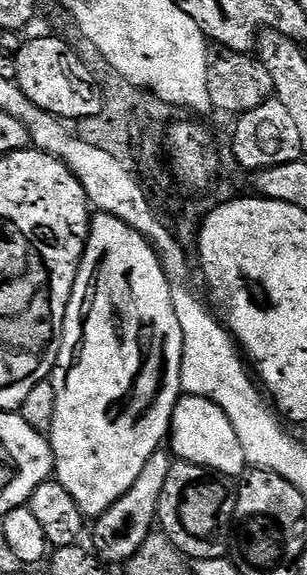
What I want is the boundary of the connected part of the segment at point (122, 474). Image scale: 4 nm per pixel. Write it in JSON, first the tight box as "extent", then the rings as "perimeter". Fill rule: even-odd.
{"extent":[48,212,183,519],"perimeter":[[[98,212],[89,222],[89,242],[85,245],[85,254],[81,257],[81,263],[77,270],[77,278],[73,284],[73,294],[69,296],[67,315],[63,323],[63,335],[61,346],[57,356],[57,365],[53,368],[51,378],[55,387],[55,419],[49,428],[48,439],[53,446],[53,463],[55,466],[55,480],[64,487],[71,499],[79,506],[86,518],[96,519],[106,513],[111,506],[127,491],[131,491],[131,485],[139,479],[139,473],[143,467],[147,467],[147,461],[151,455],[155,455],[166,444],[173,428],[173,412],[177,406],[177,400],[182,397],[181,391],[181,364],[183,363],[183,327],[179,327],[179,319],[175,315],[175,303],[173,302],[173,285],[171,278],[165,273],[157,258],[157,250],[146,241],[139,231],[123,221],[112,217],[109,213]]]}

